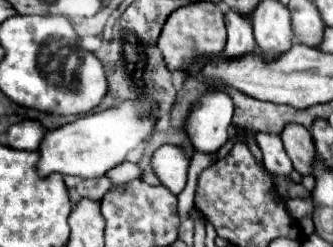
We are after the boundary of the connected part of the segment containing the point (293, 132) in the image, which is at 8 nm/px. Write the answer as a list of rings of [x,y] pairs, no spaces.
[[[287,124],[281,132],[281,140],[295,170],[299,174],[311,174],[311,162],[315,158],[315,144],[311,132],[301,124]]]

